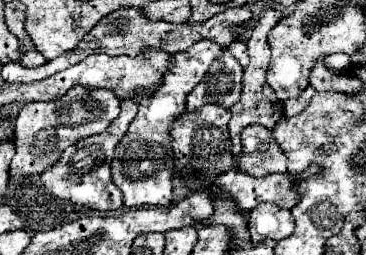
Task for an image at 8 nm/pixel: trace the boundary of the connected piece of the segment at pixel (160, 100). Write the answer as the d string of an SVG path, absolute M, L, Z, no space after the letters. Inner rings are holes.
M201 39L189 49L177 53L177 65L165 73L165 85L149 97L139 101L139 113L131 121L125 137L115 147L115 155L111 161L111 177L113 183L123 193L123 205L133 207L155 207L167 209L173 199L173 185L171 179L175 175L173 165L173 149L171 149L171 125L181 117L187 107L187 95L195 89L195 85L205 77L207 69L213 61L223 55L223 47L215 41Z

